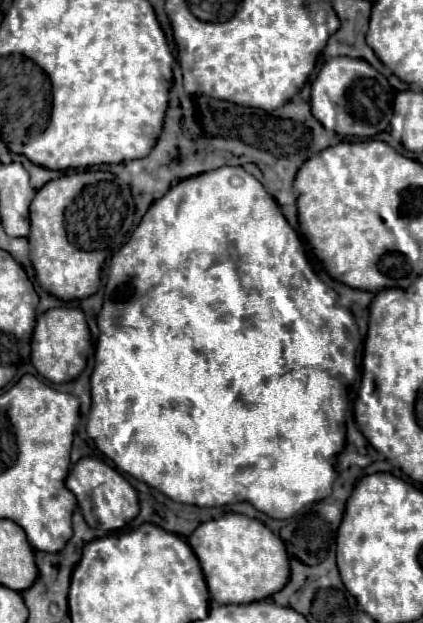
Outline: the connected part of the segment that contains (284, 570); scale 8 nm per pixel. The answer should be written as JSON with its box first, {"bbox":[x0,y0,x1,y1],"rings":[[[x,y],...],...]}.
{"bbox":[189,512,289,604],"rings":[[[229,512],[217,520],[203,522],[191,536],[189,546],[199,558],[207,588],[219,604],[259,602],[279,592],[289,580],[289,560],[285,544],[263,522]]]}

